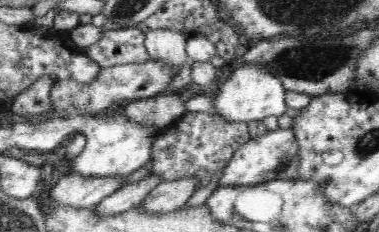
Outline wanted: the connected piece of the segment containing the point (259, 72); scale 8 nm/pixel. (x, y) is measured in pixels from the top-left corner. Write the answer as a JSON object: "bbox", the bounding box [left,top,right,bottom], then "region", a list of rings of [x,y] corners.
{"bbox":[213,65,291,121],"region":[[[243,65],[237,68],[223,84],[219,85],[219,93],[213,98],[215,115],[225,121],[261,121],[269,115],[280,117],[284,113],[291,113],[285,103],[285,88],[279,78],[264,65]]]}

